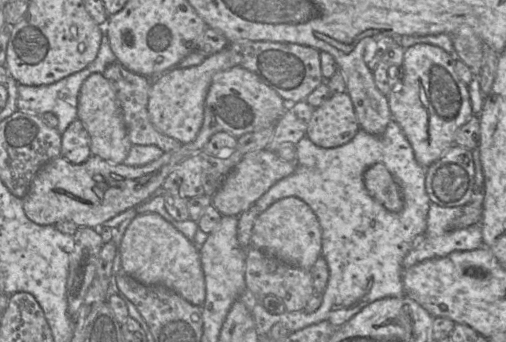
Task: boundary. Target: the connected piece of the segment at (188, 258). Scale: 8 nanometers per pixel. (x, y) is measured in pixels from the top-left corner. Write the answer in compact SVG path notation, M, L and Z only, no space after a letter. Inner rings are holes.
M148 212L134 217L124 232L120 253L122 269L141 284L162 285L195 306L203 304L205 279L199 246L158 213Z

